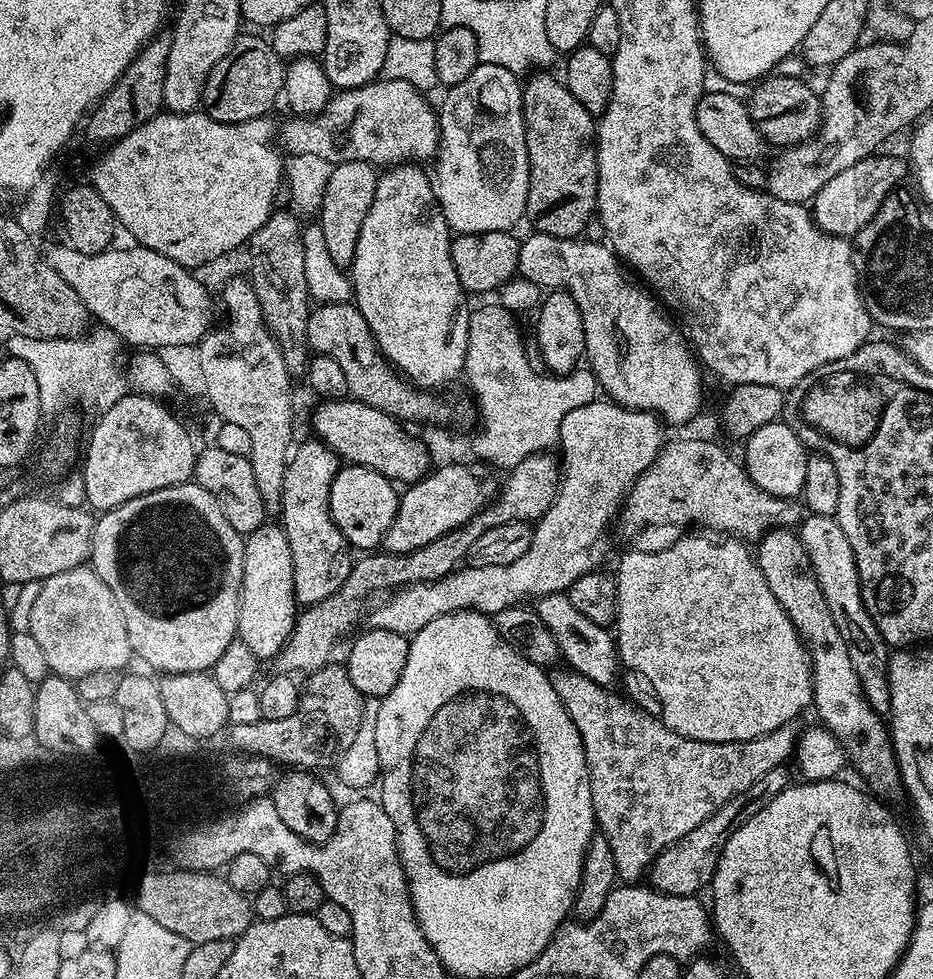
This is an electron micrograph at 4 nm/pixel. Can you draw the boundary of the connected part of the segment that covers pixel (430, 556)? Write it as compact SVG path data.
M547 451L535 453L533 456L523 458L522 462L518 462L516 466L510 469L508 476L504 480L504 485L499 485L498 498L493 499L483 508L474 518L470 518L465 522L463 528L455 528L450 534L442 534L442 538L434 538L434 542L426 542L426 546L422 546L413 552L385 552L383 550L373 551L371 554L364 554L361 560L357 559L353 563L350 574L346 578L346 582L342 582L342 586L338 586L338 590L334 594L330 594L330 598L326 598L317 604L307 605L297 615L296 625L290 634L290 638L282 646L282 650L274 661L275 671L280 674L311 674L317 672L322 665L329 663L333 659L332 643L339 636L350 631L353 624L360 618L360 607L371 598L375 592L384 592L380 594L388 594L398 588L406 588L409 584L421 584L427 580L437 580L446 574L450 574L456 567L467 557L469 550L474 546L474 542L478 542L478 538L482 538L482 534L486 530L490 530L494 526L502 526L508 524L512 520L523 520L525 522L535 522L546 514L546 510L550 510L550 506L556 497L556 491L560 488L561 465L558 463L557 457L550 456Z

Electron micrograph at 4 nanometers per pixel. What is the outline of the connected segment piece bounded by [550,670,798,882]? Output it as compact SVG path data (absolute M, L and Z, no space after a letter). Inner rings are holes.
M563 670L564 672L552 672L550 679L554 690L558 694L558 698L563 702L564 709L570 714L570 718L574 722L574 726L578 730L578 734L582 738L582 746L586 754L586 762L588 763L588 777L590 778L590 794L592 795L592 805L594 806L594 814L596 815L596 827L599 835L606 838L606 842L610 844L610 851L614 854L614 862L616 863L616 875L621 881L636 882L640 875L647 873L656 856L662 854L662 850L666 850L666 846L670 846L674 842L678 842L678 838L682 838L686 834L690 834L690 830L694 830L694 826L702 826L702 822L706 822L706 818L710 818L710 814L714 814L720 807L726 803L730 797L738 792L744 792L750 786L762 778L770 770L787 765L790 757L793 755L798 739L798 732L792 724L784 724L778 730L770 730L770 734L759 736L753 740L743 740L742 742L734 742L733 744L719 744L718 742L698 742L691 740L685 736L674 734L663 720L652 716L648 712L643 712L640 708L635 708L628 700L623 700L618 693L612 692L611 687L603 684L595 684L590 682L590 678L586 678L582 674L571 670Z

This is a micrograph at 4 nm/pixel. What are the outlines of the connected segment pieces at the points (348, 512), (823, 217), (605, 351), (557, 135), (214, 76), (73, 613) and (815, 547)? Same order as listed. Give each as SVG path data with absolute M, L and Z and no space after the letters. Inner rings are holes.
M348 464L337 472L330 486L330 514L342 530L345 541L360 550L372 550L383 541L386 530L396 517L400 505L398 488L393 481L386 479L369 468L357 464Z
M871 155L854 162L854 166L846 166L842 174L834 174L822 190L810 202L810 211L816 225L832 236L845 238L855 237L876 216L876 212L888 196L897 191L896 188L903 182L904 176L909 175L910 165L907 159L896 156Z
M633 280L632 283L628 284L628 288L600 288L600 284L596 288L584 288L584 292L588 292L588 308L579 308L579 313L582 314L583 320L585 357L599 383L599 387L610 400L626 408L642 409L644 412L657 413L667 425L682 424L686 420L694 419L696 411L700 408L700 372L702 373L702 368L687 341L685 333L673 320L671 313L643 285L637 284L635 288L632 288L635 283L636 280Z
M537 70L523 81L524 125L526 126L526 150L531 166L530 189L527 191L527 219L532 220L537 233L562 238L579 237L593 219L597 198L596 129L597 121L570 94L563 79L552 77L548 70Z
M237 36L226 58L222 58L222 62L218 62L214 70L210 70L210 78L202 97L203 111L214 118L214 122L223 124L250 122L259 116L269 115L276 99L279 101L284 91L285 67L286 61L272 49L265 37L263 40L260 36Z
M91 566L62 570L62 574L43 580L37 587L28 632L42 646L49 669L73 682L94 670L119 673L129 667L128 659L134 656L118 602Z
M809 514L800 524L798 535L802 546L806 546L810 566L814 566L818 586L822 586L822 594L826 594L826 606L830 606L830 614L834 614L834 626L838 626L838 634L842 634L842 642L846 642L854 674L858 674L865 689L872 690L875 684L883 685L888 674L890 645L884 641L882 634L878 634L878 626L874 626L862 602L858 566L854 562L854 550L850 550L846 533L835 516Z

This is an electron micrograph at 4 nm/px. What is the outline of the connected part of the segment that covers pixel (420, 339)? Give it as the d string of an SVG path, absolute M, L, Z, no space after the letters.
M405 162L379 173L374 190L374 202L366 222L362 222L362 234L358 234L358 250L354 250L354 262L350 269L352 296L356 308L366 318L366 326L374 334L380 352L389 360L401 376L416 387L440 390L443 384L461 379L467 358L467 330L460 326L456 340L452 340L452 327L460 312L460 299L466 296L458 282L458 270L452 261L453 233L440 209L433 181L416 162Z

